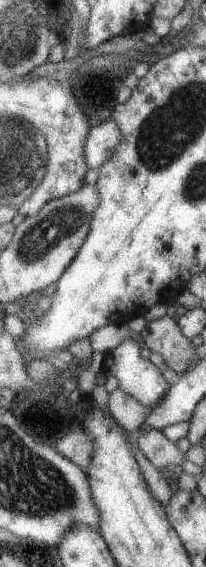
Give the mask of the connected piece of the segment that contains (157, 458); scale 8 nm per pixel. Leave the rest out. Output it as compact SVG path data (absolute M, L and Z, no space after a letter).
M151 428L136 437L139 453L159 471L168 466L179 466L185 461L184 454L171 443L160 430Z

